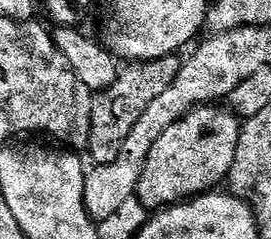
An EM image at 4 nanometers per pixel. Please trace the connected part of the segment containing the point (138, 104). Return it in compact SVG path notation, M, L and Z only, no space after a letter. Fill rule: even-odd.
M166 54L163 58L154 58L148 62L132 62L120 69L117 80L109 84L109 88L98 91L93 97L93 116L91 117L91 135L86 153L91 154L94 165L109 164L109 160L117 160L117 152L121 152L121 144L125 144L125 136L133 132L133 124L141 120L141 112L173 84L181 62L175 54Z

